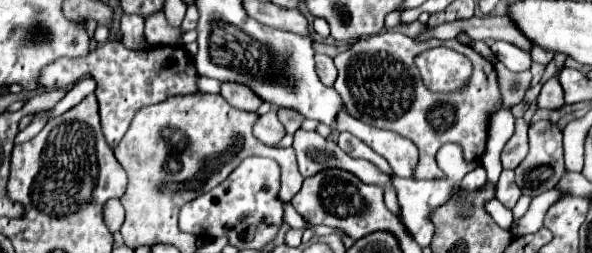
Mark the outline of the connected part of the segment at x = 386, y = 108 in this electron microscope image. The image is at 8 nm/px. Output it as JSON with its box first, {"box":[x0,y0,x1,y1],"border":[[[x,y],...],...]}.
{"box":[334,31,500,179],"border":[[[386,31],[384,35],[372,35],[344,49],[334,57],[338,79],[334,89],[340,93],[346,111],[366,125],[394,131],[410,139],[420,149],[420,173],[416,179],[442,179],[436,165],[436,151],[444,143],[458,143],[464,149],[466,159],[480,159],[486,151],[490,111],[500,103],[498,79],[494,65],[482,59],[472,47],[460,41],[442,41],[444,47],[466,55],[472,63],[470,85],[464,91],[432,93],[422,83],[414,57],[426,49],[434,49],[436,41],[418,43],[404,33]]]}

